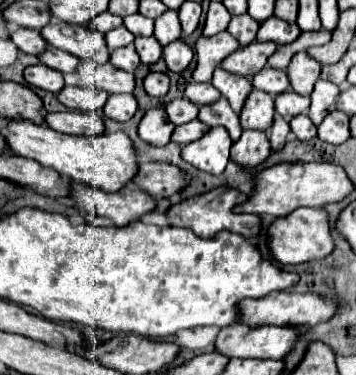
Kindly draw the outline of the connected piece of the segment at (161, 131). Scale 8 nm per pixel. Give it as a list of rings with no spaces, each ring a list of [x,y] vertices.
[[[148,109],[138,123],[138,137],[148,145],[166,145],[170,143],[170,135],[174,131],[174,123],[168,121],[164,109]]]

